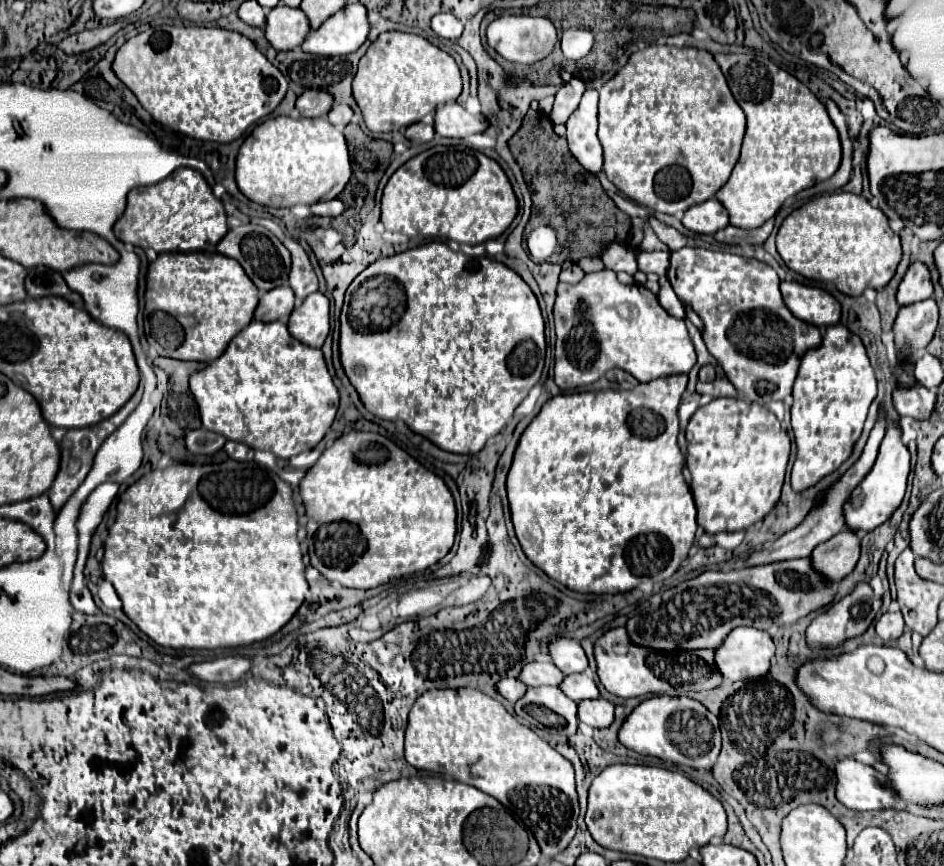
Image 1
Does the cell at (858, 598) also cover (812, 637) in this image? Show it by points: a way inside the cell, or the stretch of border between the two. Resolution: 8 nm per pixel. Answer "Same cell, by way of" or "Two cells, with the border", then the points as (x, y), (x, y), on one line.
Same cell, by way of (835, 612)

